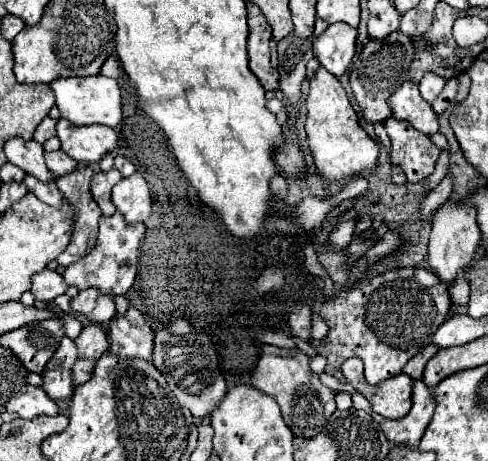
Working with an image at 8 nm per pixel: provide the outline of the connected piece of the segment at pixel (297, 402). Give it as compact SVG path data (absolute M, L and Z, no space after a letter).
M263 346L261 358L253 372L253 386L275 398L275 402L281 406L285 424L291 428L295 436L311 438L319 434L319 430L327 426L331 414L335 412L333 390L321 384L319 376L311 372L309 358L303 352L289 352L277 346Z

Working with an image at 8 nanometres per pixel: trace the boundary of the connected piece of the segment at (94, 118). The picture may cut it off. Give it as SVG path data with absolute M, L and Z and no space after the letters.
M103 74L87 78L57 78L51 82L51 88L55 92L61 116L73 122L75 126L87 126L87 124L113 126L121 122L121 88L115 78L107 78Z

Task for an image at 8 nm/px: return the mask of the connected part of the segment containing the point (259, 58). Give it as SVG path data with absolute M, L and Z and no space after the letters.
M247 4L247 22L249 27L247 50L251 72L259 78L265 90L279 88L279 74L269 64L269 42L271 26L267 24L261 10L253 4Z

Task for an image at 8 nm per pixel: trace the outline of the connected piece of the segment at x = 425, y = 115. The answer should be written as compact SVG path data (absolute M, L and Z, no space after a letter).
M403 82L403 86L395 94L391 94L389 106L395 118L407 120L413 128L423 134L433 134L439 130L437 114L433 112L431 104L423 100L417 82Z

